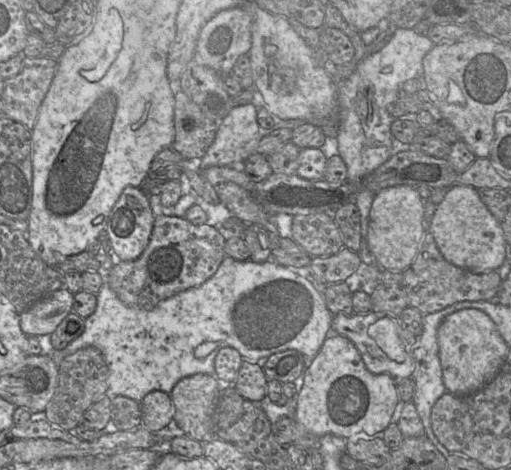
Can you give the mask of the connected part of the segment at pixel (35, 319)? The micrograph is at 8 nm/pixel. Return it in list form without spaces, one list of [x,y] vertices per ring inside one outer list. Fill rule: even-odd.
[[[67,288],[45,296],[19,314],[19,325],[26,336],[51,335],[73,311],[74,294]]]

